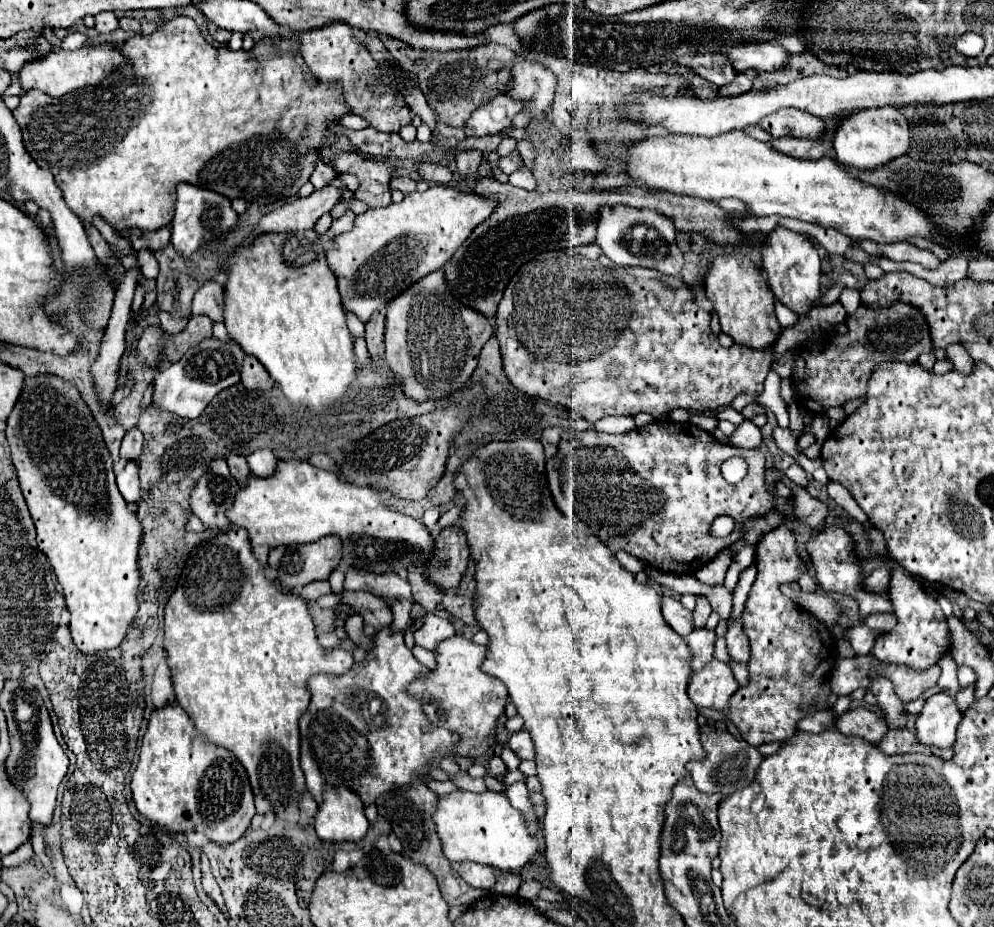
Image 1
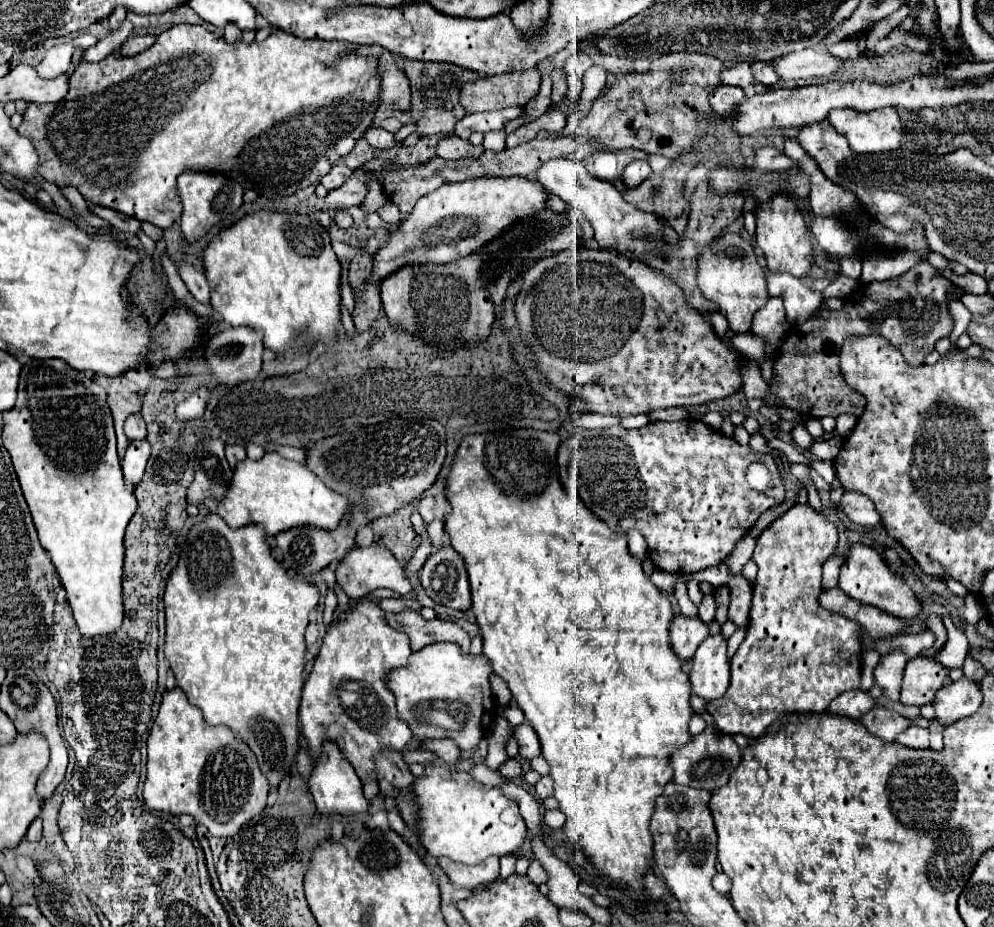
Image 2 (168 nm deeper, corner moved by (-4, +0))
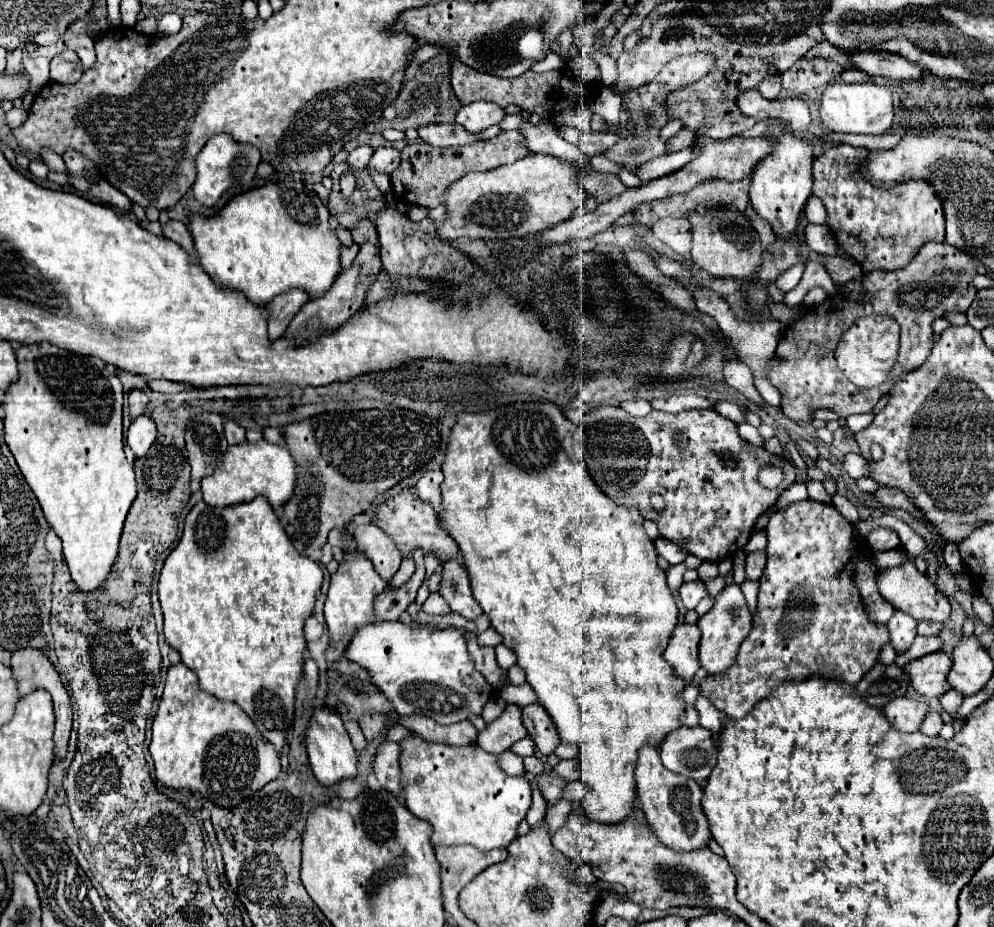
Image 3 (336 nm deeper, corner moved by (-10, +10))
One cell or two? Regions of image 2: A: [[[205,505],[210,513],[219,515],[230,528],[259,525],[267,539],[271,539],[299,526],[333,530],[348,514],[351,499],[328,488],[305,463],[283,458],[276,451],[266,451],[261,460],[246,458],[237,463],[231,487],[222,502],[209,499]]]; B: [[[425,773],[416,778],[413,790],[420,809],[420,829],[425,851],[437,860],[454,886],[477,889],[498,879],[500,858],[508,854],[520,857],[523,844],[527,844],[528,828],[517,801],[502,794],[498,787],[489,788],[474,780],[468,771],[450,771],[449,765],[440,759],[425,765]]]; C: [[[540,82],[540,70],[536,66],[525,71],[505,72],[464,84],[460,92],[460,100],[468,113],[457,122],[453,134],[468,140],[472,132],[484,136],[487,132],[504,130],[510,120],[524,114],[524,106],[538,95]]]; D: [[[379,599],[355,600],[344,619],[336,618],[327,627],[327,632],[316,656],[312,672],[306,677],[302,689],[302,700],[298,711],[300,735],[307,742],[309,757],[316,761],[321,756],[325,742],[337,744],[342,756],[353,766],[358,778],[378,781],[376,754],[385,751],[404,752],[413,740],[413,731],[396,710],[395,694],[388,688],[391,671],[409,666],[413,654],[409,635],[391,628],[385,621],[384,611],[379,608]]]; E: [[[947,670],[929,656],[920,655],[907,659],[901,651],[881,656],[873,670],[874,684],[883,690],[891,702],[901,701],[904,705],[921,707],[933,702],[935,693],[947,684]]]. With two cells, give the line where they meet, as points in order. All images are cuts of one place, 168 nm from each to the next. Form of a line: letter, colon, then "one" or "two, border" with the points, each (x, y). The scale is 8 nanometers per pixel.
A: one
B: two, border (499, 858), (489, 855), (474, 864), (463, 863), (443, 856), (437, 860)
C: two, border (523, 107), (514, 104), (497, 109), (468, 113)
D: one
E: two, border (908, 659), (902, 672), (899, 692), (900, 700)

